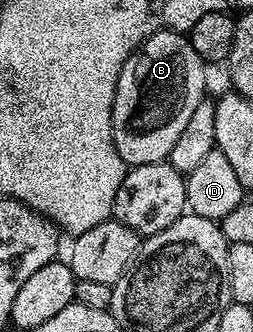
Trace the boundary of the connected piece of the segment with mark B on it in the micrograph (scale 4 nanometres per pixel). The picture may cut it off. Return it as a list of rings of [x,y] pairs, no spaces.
[[[171,29],[147,37],[126,59],[112,104],[112,138],[125,166],[158,163],[167,158],[194,107],[205,100],[204,69],[206,62],[194,51],[187,36]]]

